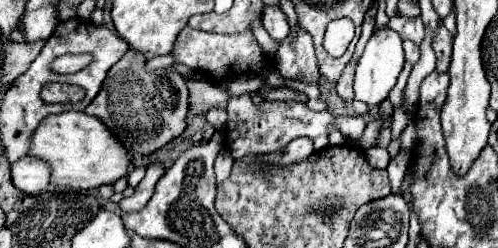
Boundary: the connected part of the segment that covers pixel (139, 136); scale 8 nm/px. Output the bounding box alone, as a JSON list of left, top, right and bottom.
[89,49,187,159]

